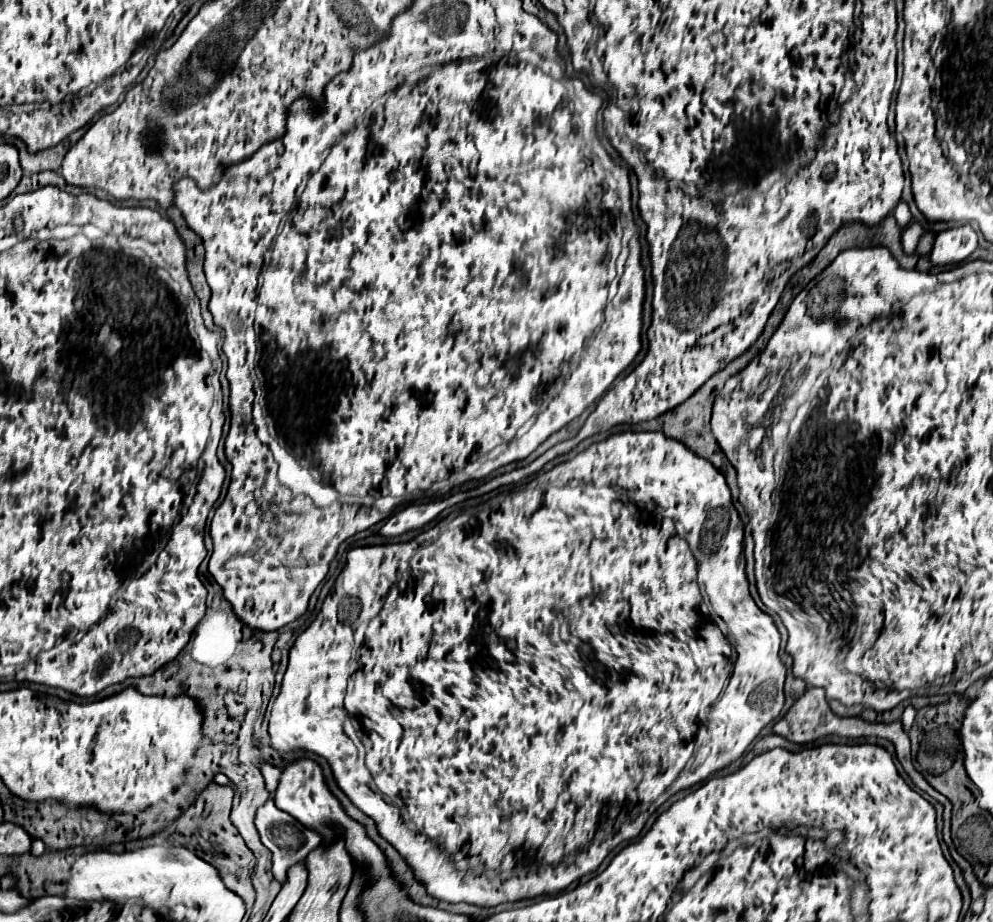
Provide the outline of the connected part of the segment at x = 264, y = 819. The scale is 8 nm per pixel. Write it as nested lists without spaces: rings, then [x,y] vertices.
[[[269,799],[263,807],[259,807],[257,811],[257,819],[255,819],[255,827],[259,831],[259,837],[261,837],[261,843],[273,853],[273,867],[271,867],[271,873],[275,877],[275,881],[279,883],[285,883],[287,881],[287,871],[289,867],[297,865],[297,863],[303,863],[305,857],[315,851],[317,847],[321,847],[323,839],[321,835],[313,835],[313,831],[301,827],[301,823],[297,823],[297,819],[293,819],[291,815],[287,815],[285,811],[277,809],[273,799]]]

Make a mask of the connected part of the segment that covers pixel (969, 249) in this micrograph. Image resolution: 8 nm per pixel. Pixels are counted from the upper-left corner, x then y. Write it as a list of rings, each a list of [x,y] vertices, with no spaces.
[[[953,227],[937,233],[935,243],[929,251],[929,261],[933,265],[947,265],[965,261],[977,249],[977,233],[969,227]]]

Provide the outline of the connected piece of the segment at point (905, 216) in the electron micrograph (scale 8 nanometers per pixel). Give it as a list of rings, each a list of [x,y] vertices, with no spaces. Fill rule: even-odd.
[[[901,201],[901,203],[897,205],[897,209],[893,211],[893,217],[895,217],[895,221],[897,221],[897,225],[899,225],[901,229],[905,229],[905,227],[909,225],[909,221],[911,221],[911,211],[909,211],[909,207],[907,207],[905,201]]]

